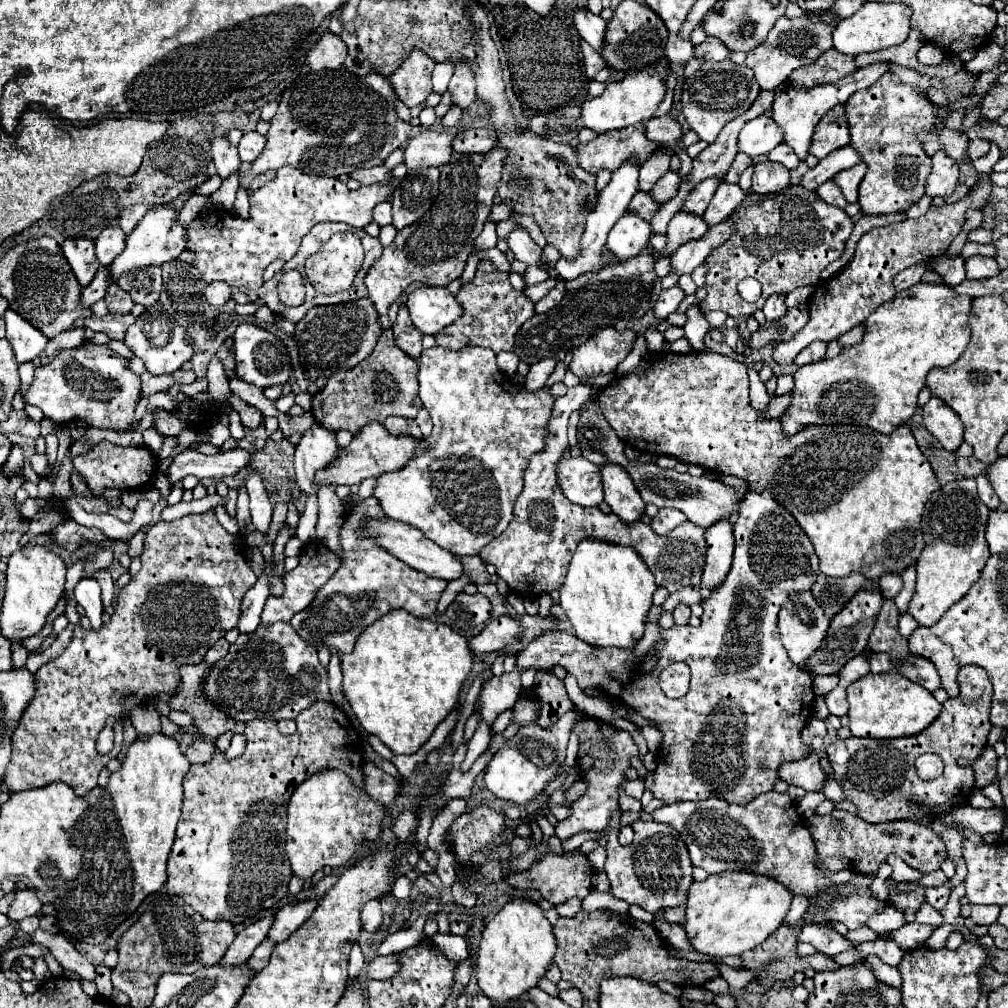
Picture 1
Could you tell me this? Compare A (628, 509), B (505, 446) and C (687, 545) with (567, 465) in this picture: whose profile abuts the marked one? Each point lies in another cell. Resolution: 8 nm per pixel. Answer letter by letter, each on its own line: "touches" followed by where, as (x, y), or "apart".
A: touches (602, 484)
B: apart
C: touches (563, 492)

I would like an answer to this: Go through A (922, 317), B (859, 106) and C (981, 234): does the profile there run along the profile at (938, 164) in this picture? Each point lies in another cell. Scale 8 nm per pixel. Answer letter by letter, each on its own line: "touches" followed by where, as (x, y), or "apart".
A: apart
B: touches (927, 175)
C: apart

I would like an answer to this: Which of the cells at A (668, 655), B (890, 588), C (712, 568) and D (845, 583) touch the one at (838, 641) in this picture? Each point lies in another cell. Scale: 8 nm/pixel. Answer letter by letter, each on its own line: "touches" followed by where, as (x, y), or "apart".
A: touches (807, 673)
B: touches (880, 592)
C: apart
D: touches (851, 598)

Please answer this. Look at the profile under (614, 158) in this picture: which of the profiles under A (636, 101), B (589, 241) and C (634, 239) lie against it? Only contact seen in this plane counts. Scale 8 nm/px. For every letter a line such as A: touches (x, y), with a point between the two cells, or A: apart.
A: touches (620, 128)
B: touches (625, 162)
C: apart

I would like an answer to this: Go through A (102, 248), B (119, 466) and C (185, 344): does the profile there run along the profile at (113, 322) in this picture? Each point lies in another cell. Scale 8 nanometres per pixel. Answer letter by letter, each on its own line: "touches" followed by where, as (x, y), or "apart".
A: apart
B: apart
C: touches (127, 329)

